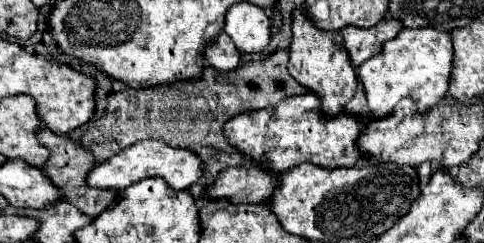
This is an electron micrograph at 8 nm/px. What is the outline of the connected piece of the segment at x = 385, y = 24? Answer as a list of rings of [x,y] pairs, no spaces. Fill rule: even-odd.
[[[383,19],[375,27],[343,27],[341,35],[345,39],[345,49],[349,51],[353,67],[359,67],[369,57],[377,55],[383,49],[383,43],[393,39],[401,31],[399,19]]]

